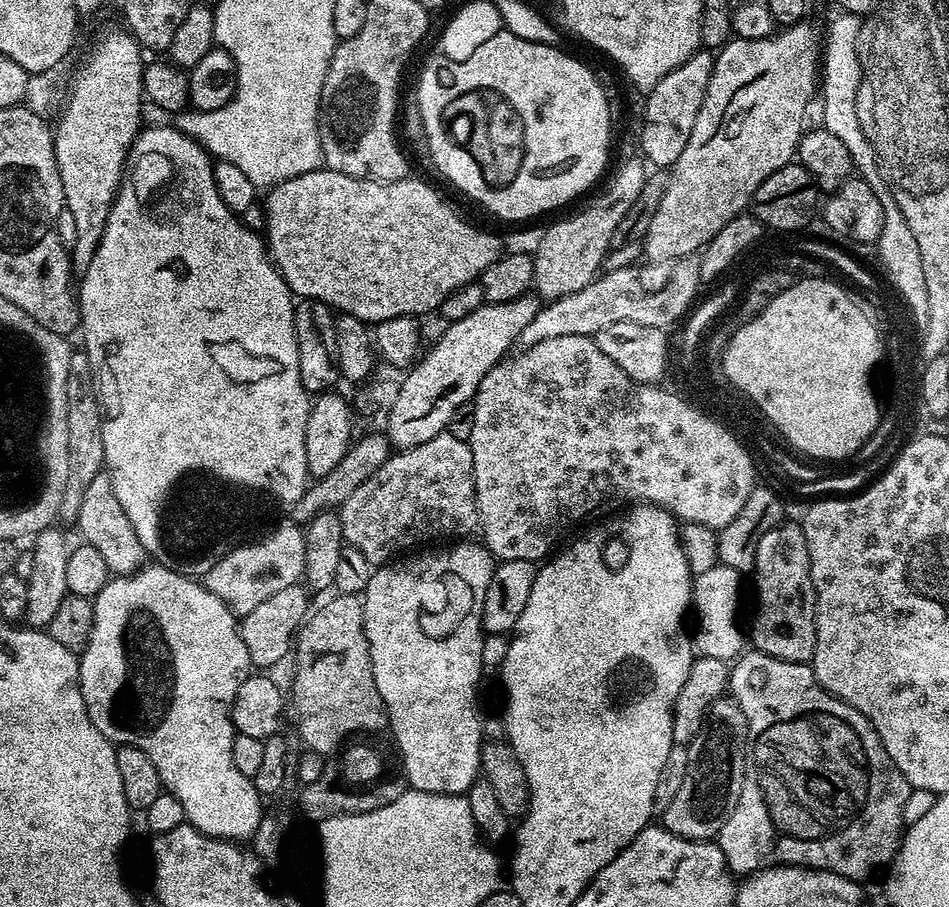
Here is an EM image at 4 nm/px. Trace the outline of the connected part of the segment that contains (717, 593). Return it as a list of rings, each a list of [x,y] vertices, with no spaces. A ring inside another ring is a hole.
[[[721,563],[716,564],[714,570],[706,570],[706,574],[694,577],[691,607],[694,609],[694,616],[696,612],[694,648],[699,655],[732,662],[745,651],[745,633],[743,636],[736,625],[736,615],[740,612],[740,580],[741,572]]]

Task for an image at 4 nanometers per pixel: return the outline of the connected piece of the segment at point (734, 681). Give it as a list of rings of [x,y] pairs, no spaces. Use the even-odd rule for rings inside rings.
[[[748,650],[731,665],[727,691],[731,699],[740,706],[746,720],[746,755],[744,758],[744,785],[742,794],[738,794],[738,806],[730,809],[728,817],[718,837],[722,854],[726,858],[729,869],[733,873],[751,874],[762,868],[770,868],[773,864],[798,864],[810,868],[825,868],[828,872],[842,874],[857,882],[864,882],[867,876],[872,876],[880,867],[891,865],[896,858],[896,850],[900,846],[902,833],[906,828],[904,811],[908,808],[908,779],[894,766],[894,762],[886,754],[874,726],[858,710],[839,700],[827,692],[816,681],[811,663],[795,664],[767,656],[765,652]]]

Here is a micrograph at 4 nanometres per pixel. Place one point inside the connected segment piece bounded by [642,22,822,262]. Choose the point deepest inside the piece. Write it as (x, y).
(752, 118)

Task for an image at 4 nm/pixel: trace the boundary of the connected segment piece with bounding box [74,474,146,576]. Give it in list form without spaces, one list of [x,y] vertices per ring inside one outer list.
[[[107,474],[98,475],[86,488],[74,524],[84,535],[81,536],[83,543],[94,546],[94,550],[102,554],[112,576],[130,576],[145,567],[146,553],[142,542],[138,542],[138,534],[134,534],[134,526],[130,526],[130,518],[126,518],[126,510],[122,510],[122,502],[118,502],[118,494],[114,494]]]

